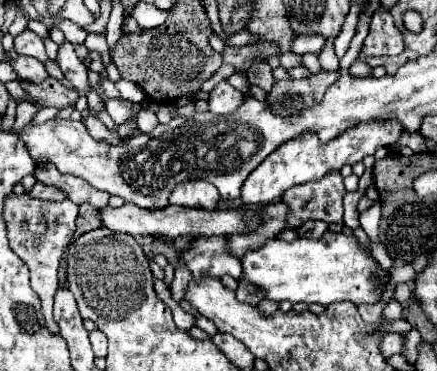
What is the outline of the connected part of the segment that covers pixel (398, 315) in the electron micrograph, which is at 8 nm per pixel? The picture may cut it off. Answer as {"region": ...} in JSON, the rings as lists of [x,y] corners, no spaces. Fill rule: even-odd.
{"region":[[[395,298],[389,301],[382,314],[385,318],[392,320],[402,319],[404,316],[402,306]]]}

